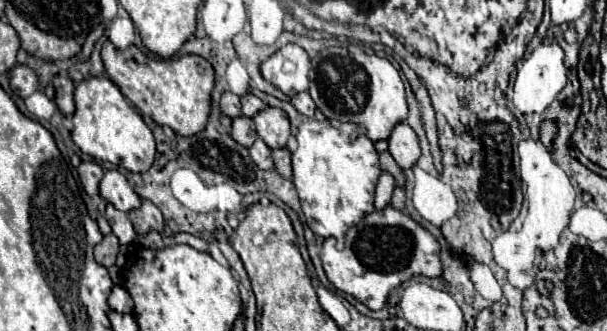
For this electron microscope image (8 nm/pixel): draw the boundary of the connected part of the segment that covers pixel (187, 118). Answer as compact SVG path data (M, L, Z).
M111 41L101 47L101 59L109 79L121 89L121 93L157 125L167 125L179 135L195 135L205 129L213 91L213 67L199 55L183 55L177 59L151 59L135 45L117 49Z

